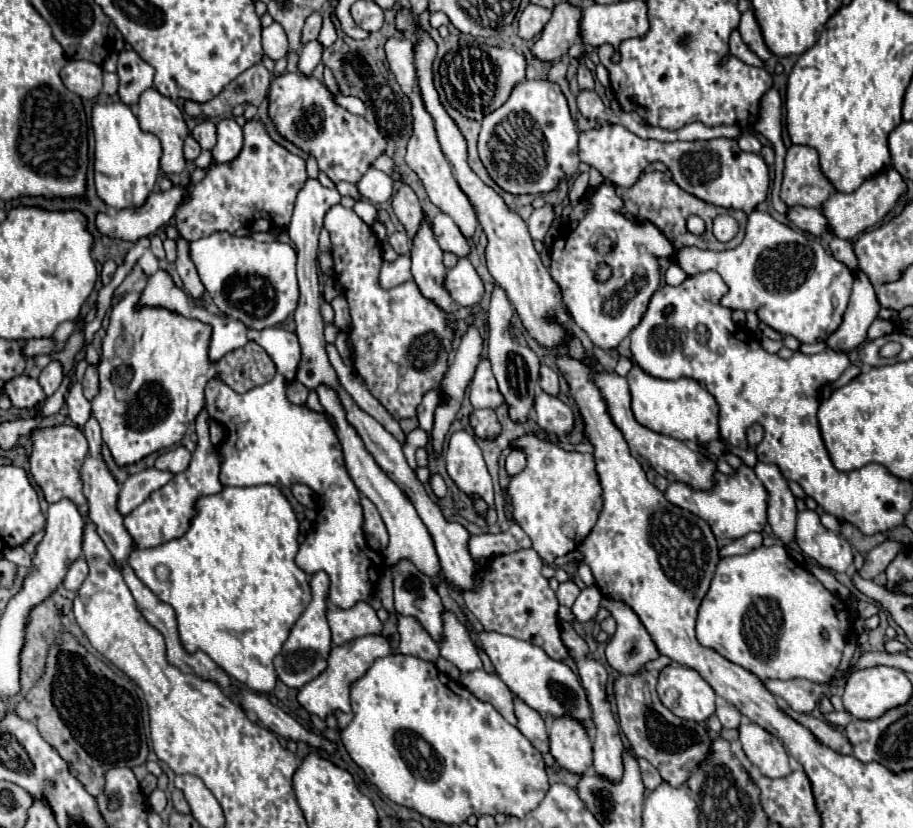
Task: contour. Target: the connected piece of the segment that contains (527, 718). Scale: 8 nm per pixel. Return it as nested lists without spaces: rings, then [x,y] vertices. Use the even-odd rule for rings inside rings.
[[[514,695],[514,713],[518,719],[516,723],[518,731],[522,731],[522,735],[526,735],[526,739],[530,739],[530,743],[542,753],[542,759],[548,767],[556,767],[554,757],[550,755],[546,719],[542,719],[542,715],[538,715],[538,711],[534,711],[532,707],[526,707],[526,703],[522,703],[522,699],[518,699],[516,695]]]

